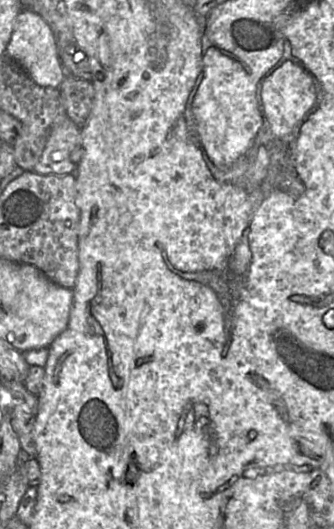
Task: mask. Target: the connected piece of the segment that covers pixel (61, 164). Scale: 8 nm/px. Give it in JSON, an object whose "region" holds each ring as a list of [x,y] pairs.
{"region":[[[62,115],[53,123],[45,149],[33,172],[58,176],[75,174],[81,156],[81,128],[67,115]]]}

